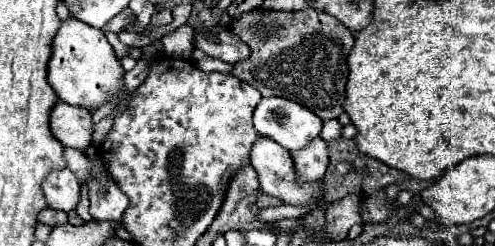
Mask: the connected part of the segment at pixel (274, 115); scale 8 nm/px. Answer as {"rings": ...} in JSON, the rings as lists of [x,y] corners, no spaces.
{"rings":[[[262,97],[252,116],[254,129],[288,151],[304,149],[322,131],[322,119],[284,97]]]}

